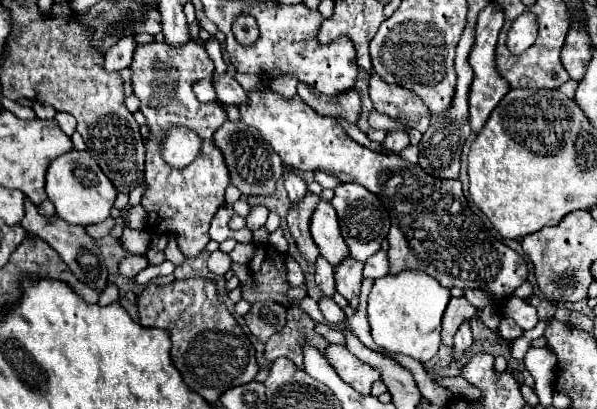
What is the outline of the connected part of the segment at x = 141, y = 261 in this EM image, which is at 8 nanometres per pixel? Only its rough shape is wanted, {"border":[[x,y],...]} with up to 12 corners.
{"border":[[129,256],[119,264],[119,272],[133,278],[147,268],[145,256]]}

